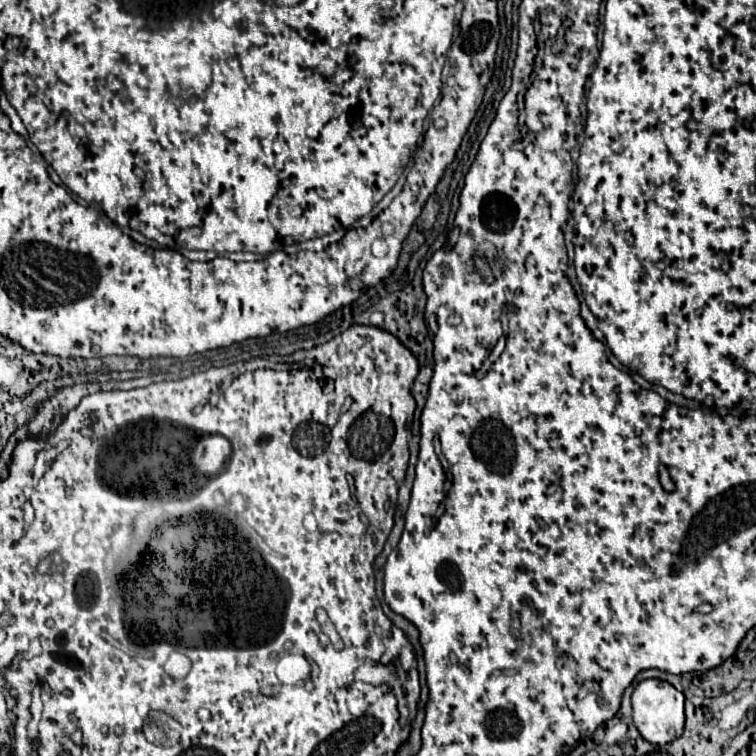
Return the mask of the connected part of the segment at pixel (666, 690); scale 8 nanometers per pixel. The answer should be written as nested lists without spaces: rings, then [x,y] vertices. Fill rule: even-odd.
[[[657,678],[641,680],[635,686],[631,700],[633,700],[633,722],[635,722],[637,730],[639,730],[639,734],[647,742],[651,742],[651,744],[667,744],[667,742],[673,742],[673,740],[677,740],[681,736],[683,724],[685,724],[685,714],[683,714],[685,696],[675,686],[671,686],[665,680],[657,680]]]

